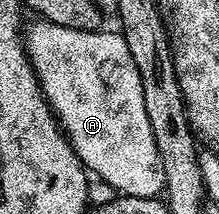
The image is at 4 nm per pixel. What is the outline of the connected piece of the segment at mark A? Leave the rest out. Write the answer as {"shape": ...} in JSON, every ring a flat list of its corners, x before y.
{"shape":[[41,18,33,22,24,32,26,56,83,168,87,173,95,172,95,177,112,186,117,195,161,197,166,186,164,162,160,162,156,138,152,138,140,70,136,70,121,31,72,30]]}

